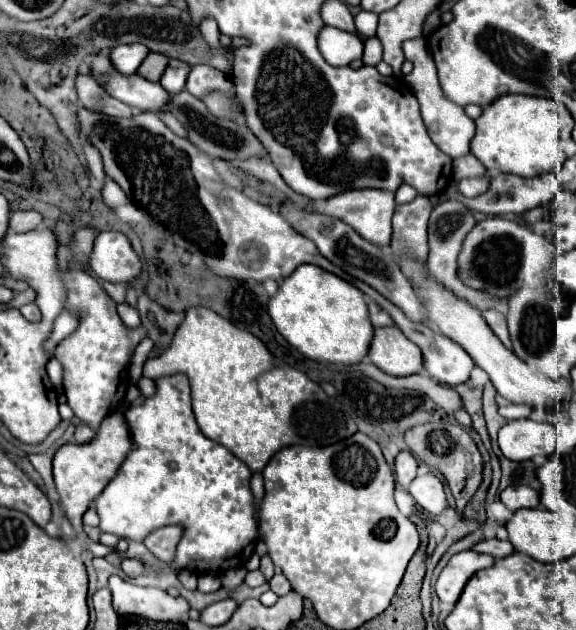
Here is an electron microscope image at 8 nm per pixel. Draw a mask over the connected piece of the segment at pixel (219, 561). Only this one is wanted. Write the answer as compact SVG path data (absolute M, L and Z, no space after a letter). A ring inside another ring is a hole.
M185 374L161 376L155 380L155 394L147 398L141 406L129 408L125 412L133 442L137 444L121 464L117 476L107 484L107 488L93 502L103 532L117 534L119 538L131 538L141 542L151 530L169 524L181 524L185 528L181 542L177 544L175 556L169 564L173 570L189 570L195 576L217 574L231 568L243 568L251 554L255 552L257 522L253 518L253 496L249 488L251 472L237 460L227 448L205 438L195 422L191 408L191 388Z

